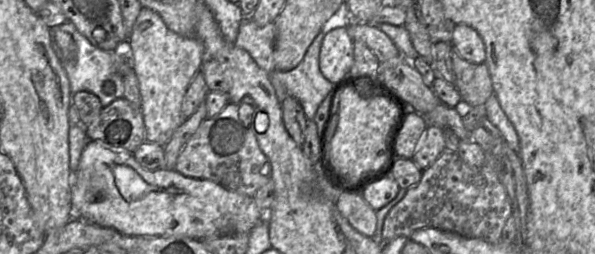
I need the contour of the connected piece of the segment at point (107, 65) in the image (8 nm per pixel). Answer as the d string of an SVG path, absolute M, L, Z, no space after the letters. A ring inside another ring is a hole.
M66 22L62 25L54 26L49 28L52 47L54 52L56 53L57 57L59 58L63 69L65 70L71 90L71 98L72 95L79 92L79 91L87 91L91 92L96 95L101 102L103 107L110 105L116 99L122 98L124 94L124 76L120 73L120 66L121 63L124 63L124 57L120 57L117 50L106 51L102 50L93 44L84 36L82 35L76 27L71 22ZM58 31L72 34L74 41L77 45L77 56L75 59L67 59L63 56L58 42L56 40L56 33ZM112 80L115 85L116 89L112 94L107 94L104 92L104 86L106 86L107 82Z

